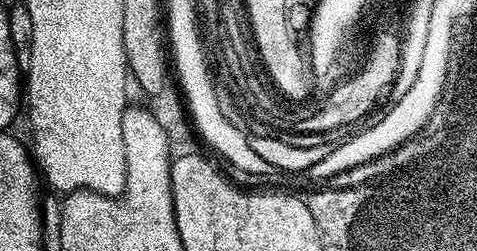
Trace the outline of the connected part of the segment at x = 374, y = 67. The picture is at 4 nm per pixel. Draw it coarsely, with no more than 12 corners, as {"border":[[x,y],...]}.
{"border":[[378,33],[366,66],[294,124],[328,132],[364,117],[391,93],[399,36]]}

